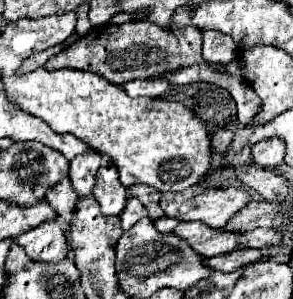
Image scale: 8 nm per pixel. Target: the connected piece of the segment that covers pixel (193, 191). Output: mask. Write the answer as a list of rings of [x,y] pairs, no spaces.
[[[190,186],[184,192],[164,192],[160,198],[160,208],[168,218],[184,220],[184,222],[194,222],[200,220],[208,224],[210,228],[222,228],[242,206],[250,202],[250,194],[242,192],[238,188],[202,188],[202,186]]]

